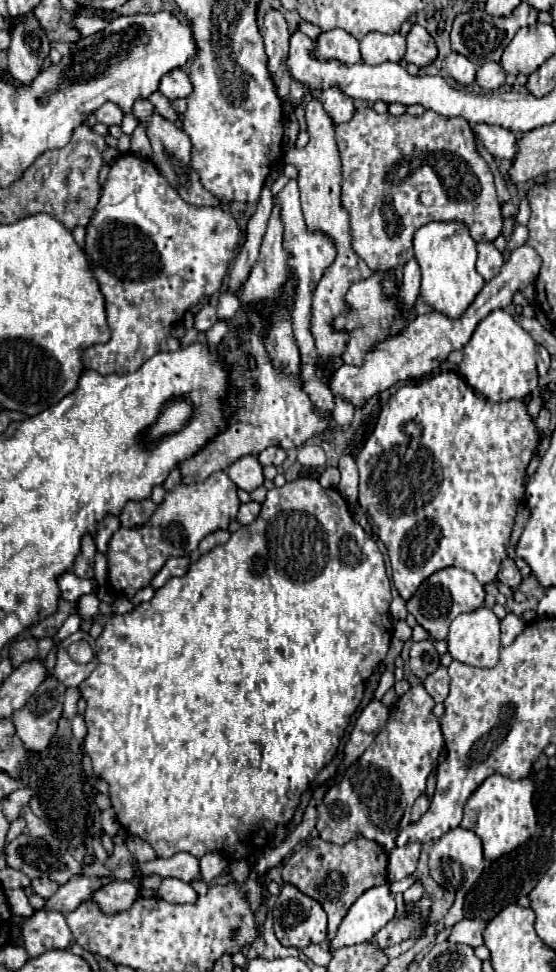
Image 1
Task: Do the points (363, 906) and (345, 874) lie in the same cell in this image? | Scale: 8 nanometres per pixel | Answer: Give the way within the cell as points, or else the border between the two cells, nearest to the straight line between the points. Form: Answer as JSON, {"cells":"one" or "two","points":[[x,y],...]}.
{"cells":"two","points":[[328,941],[334,939],[342,919],[344,919],[350,907],[352,907],[354,901],[364,891],[372,887],[389,884]]}

